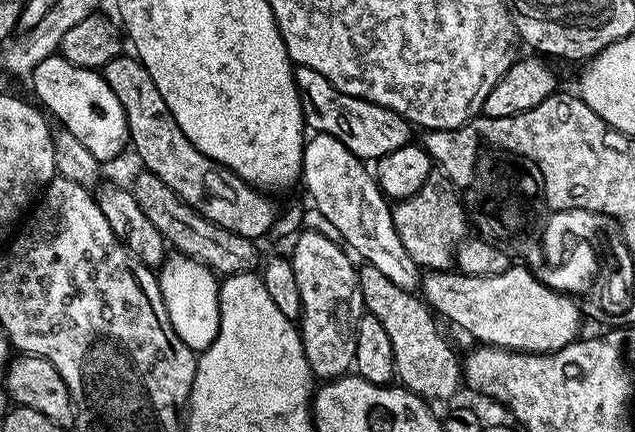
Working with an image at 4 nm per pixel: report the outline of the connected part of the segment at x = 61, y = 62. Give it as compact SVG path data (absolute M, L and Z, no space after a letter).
M55 54L37 64L30 73L30 80L36 91L35 99L53 117L56 115L60 119L57 121L68 128L70 134L74 134L74 138L78 138L78 142L82 142L82 146L86 146L96 160L107 162L114 159L123 148L129 147L128 119L122 110L122 102L118 102L118 94L110 90L97 69L71 64L65 56Z

